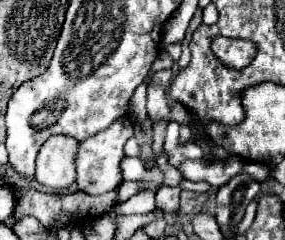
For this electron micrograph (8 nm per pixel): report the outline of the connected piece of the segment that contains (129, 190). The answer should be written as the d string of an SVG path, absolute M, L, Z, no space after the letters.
M123 182L119 186L119 196L117 196L117 202L125 202L129 200L133 194L137 194L141 190L141 182Z

